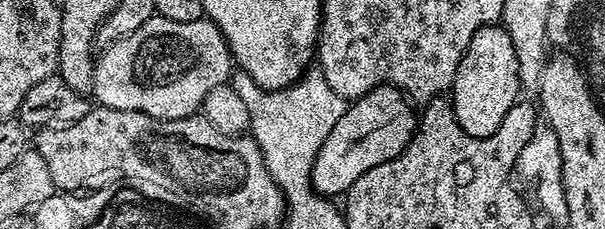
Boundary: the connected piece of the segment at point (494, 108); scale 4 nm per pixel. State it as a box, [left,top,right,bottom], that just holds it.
[451,23,523,138]

